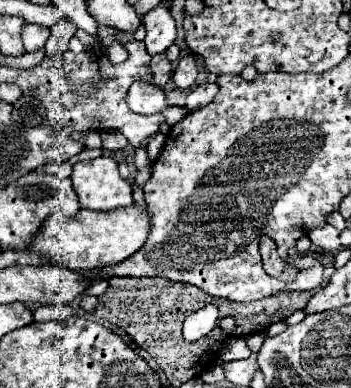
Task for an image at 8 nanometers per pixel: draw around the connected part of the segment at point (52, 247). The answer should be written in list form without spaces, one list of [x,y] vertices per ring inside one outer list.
[[[116,208],[112,212],[92,212],[80,210],[74,218],[64,218],[62,214],[50,214],[44,222],[42,232],[32,240],[30,252],[50,256],[52,262],[76,270],[84,276],[92,276],[100,266],[116,264],[132,256],[146,242],[150,232],[148,208]]]

